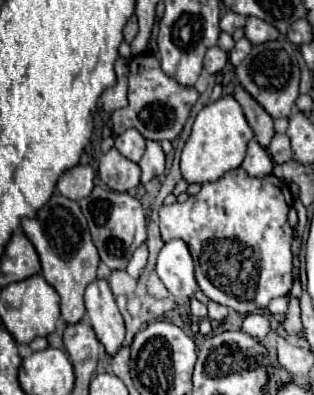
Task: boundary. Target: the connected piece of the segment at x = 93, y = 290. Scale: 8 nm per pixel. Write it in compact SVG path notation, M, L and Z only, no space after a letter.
M93 280L87 286L85 308L99 342L105 346L107 354L113 356L123 344L125 324L107 280Z

